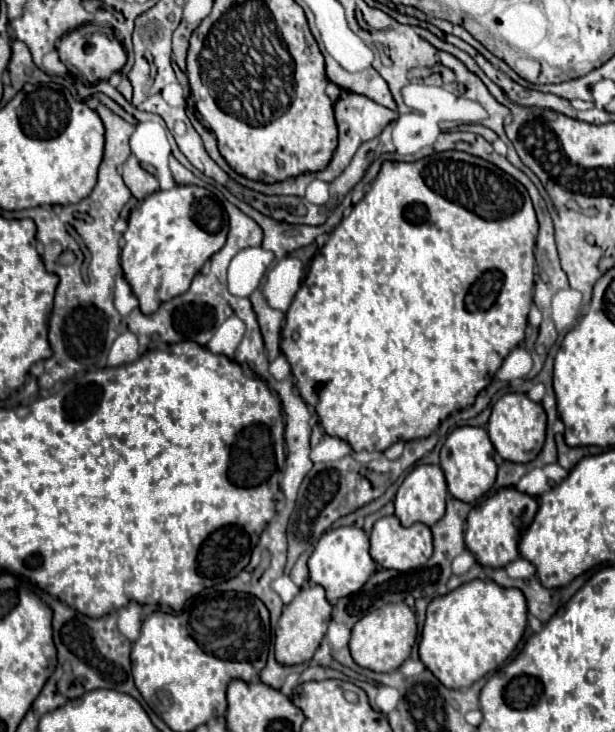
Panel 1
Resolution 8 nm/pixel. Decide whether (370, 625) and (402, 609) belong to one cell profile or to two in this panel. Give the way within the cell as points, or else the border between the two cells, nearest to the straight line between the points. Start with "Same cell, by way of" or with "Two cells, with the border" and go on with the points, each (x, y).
Same cell, by way of (387, 634)

